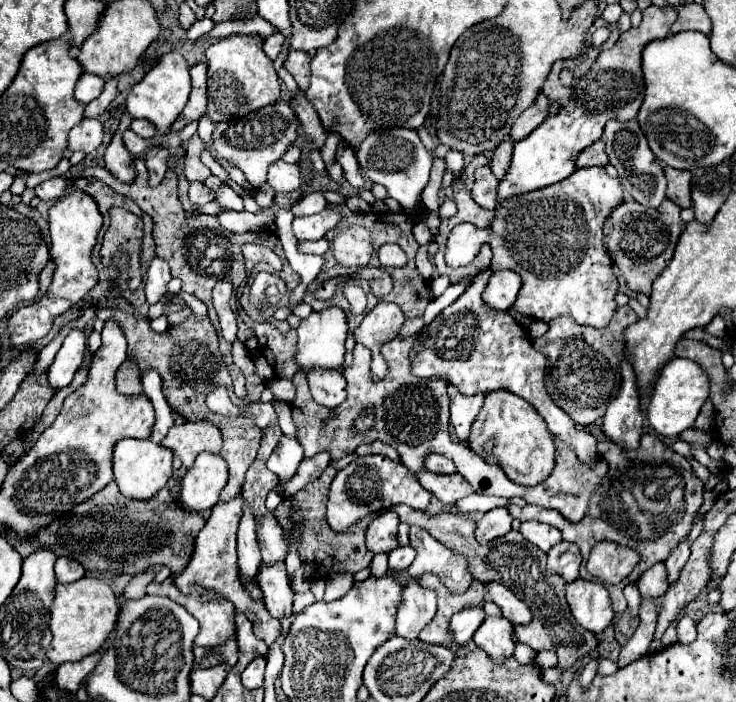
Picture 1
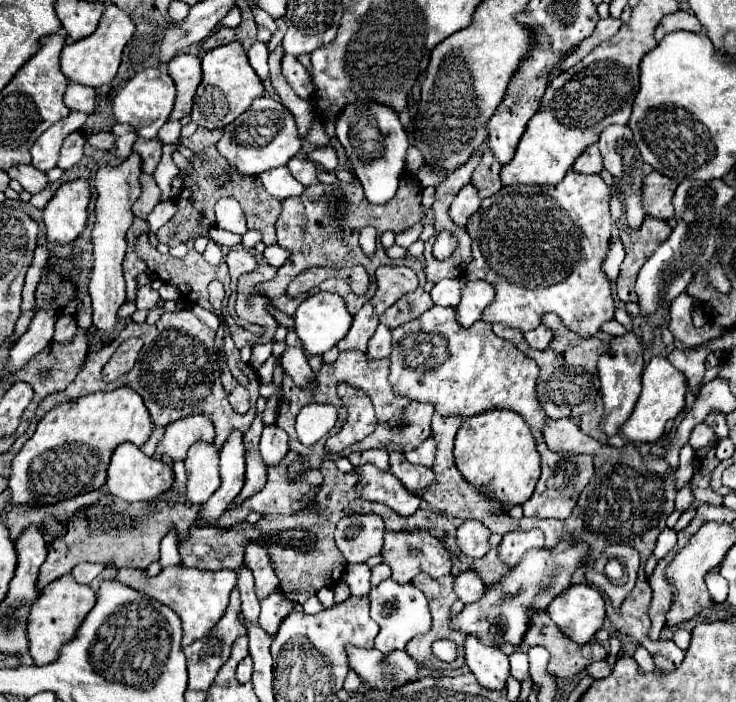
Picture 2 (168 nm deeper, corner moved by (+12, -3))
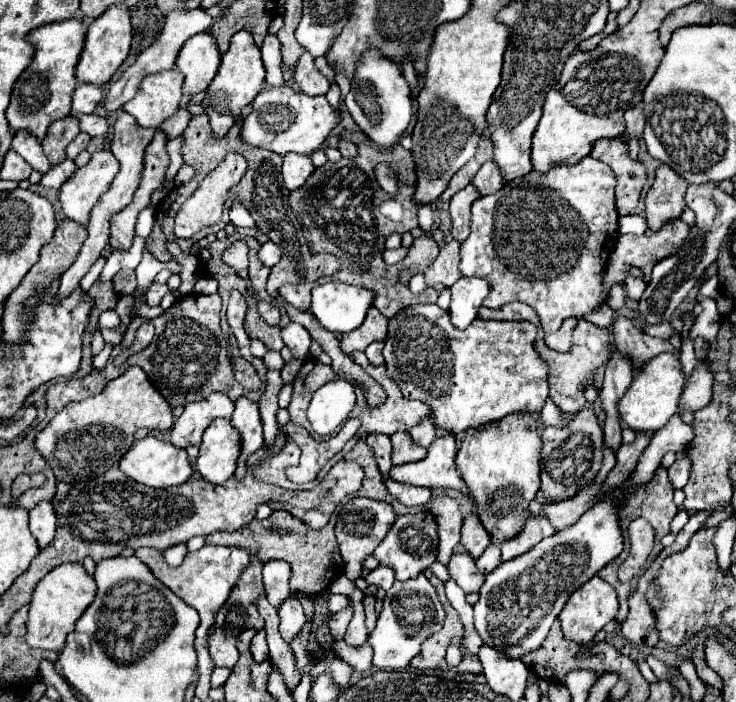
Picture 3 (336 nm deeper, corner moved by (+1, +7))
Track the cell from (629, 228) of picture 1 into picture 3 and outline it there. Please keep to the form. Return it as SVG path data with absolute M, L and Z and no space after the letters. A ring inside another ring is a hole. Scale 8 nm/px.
M677 218L677 220L671 220L667 222L659 232L651 232L647 230L643 236L633 236L633 234L625 234L625 236L619 236L617 244L615 244L615 250L611 254L611 260L609 260L609 266L605 270L605 276L603 276L603 288L605 290L611 290L613 284L623 284L625 276L639 276L643 278L645 282L651 280L651 270L653 266L667 258L667 256L673 256L675 252L679 252L679 248L683 246L683 240L687 238L687 232L689 232L689 226Z

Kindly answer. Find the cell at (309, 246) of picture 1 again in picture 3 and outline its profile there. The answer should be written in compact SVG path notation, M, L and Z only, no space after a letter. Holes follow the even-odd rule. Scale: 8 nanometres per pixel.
M265 242L261 248L259 248L259 254L257 254L257 258L259 258L259 262L263 264L263 266L275 266L277 262L279 262L279 258L281 258L281 248L277 246L277 244L271 244L271 242Z

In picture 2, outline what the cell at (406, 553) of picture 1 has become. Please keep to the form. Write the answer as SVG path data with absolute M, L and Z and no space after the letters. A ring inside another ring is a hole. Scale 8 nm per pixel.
M378 564L372 568L372 586L378 586L386 578L390 578L390 566L388 564Z

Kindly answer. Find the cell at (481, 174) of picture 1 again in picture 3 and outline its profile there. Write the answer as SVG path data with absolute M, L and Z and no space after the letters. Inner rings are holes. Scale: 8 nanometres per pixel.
M473 184L459 190L451 202L449 202L449 214L451 214L451 236L457 242L463 242L469 236L469 212L471 204L479 198Z

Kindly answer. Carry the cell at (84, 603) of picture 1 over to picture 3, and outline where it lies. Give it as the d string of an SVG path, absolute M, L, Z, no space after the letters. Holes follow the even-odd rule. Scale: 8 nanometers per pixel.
M61 564L53 568L43 580L37 584L33 598L29 602L29 618L27 618L27 644L31 648L41 650L63 650L67 634L73 630L79 616L93 602L97 592L95 580L85 572L81 564Z

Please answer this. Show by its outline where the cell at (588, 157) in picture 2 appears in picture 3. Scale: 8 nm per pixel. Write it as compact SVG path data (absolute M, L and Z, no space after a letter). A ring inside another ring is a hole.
M599 140L591 156L595 160L609 164L617 176L615 204L619 216L633 214L639 204L641 190L647 182L645 164L629 158L629 146L623 140Z

